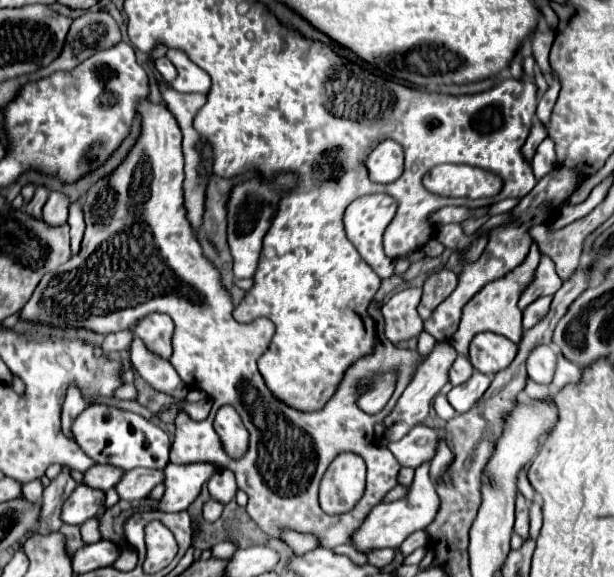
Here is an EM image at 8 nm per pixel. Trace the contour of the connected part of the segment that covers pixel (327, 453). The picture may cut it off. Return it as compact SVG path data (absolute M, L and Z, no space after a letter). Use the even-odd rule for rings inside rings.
M146 101L146 103L140 105L140 115L142 115L142 135L140 135L138 143L132 147L130 155L126 157L126 161L124 161L108 179L98 181L98 183L88 191L88 195L86 195L86 199L84 199L82 209L84 209L84 219L86 219L86 231L84 231L84 239L82 239L80 253L78 253L78 255L72 255L72 259L70 259L68 263L60 265L60 267L58 267L56 271L52 271L52 273L46 273L46 275L40 279L40 283L36 285L36 289L34 289L34 293L30 295L28 303L26 303L26 305L22 307L22 311L20 311L20 321L40 323L40 325L48 325L48 327L52 325L52 327L56 327L56 329L68 329L68 327L90 329L90 331L94 331L94 333L98 333L98 335L108 335L108 333L116 333L118 329L129 329L134 322L141 317L147 316L153 312L162 312L166 313L166 315L170 315L172 321L174 321L172 357L170 357L172 367L176 369L176 373L180 375L180 379L182 379L186 385L204 391L204 393L214 401L208 419L204 419L204 421L200 421L200 423L196 423L196 421L190 419L183 411L178 412L175 419L176 430L174 443L172 443L172 449L170 449L170 461L172 461L172 463L212 463L212 465L216 465L218 469L230 469L230 471L236 475L238 489L242 489L242 491L248 495L248 505L246 505L248 515L250 515L252 521L254 521L266 535L270 535L270 537L274 537L274 531L292 529L292 531L298 531L298 533L314 535L314 537L318 539L318 545L324 547L324 549L334 549L334 547L338 547L338 545L346 545L346 543L350 543L350 533L362 523L362 519L366 517L366 513L368 513L374 505L378 505L378 503L384 499L384 495L386 495L394 485L398 485L396 477L398 477L400 465L398 465L398 461L394 459L394 455L392 455L388 449L374 447L374 441L376 441L376 437L374 437L374 425L376 425L376 423L382 423L384 417L394 409L398 397L402 395L402 391L404 391L406 385L410 383L410 377L414 375L416 367L420 365L420 361L422 361L424 357L420 357L416 351L396 349L394 345L390 345L390 341L386 341L386 337L384 337L384 321L382 321L382 313L380 313L380 303L378 303L378 301L372 301L372 305L370 305L370 315L372 315L372 317L376 319L376 323L378 323L378 339L376 339L378 343L376 343L376 351L374 351L374 355L356 361L356 363L346 371L346 375L344 375L344 379L342 379L338 391L336 391L334 397L326 403L326 407L320 409L318 413L298 413L298 411L294 411L294 409L282 405L280 401L274 401L274 397L270 397L270 393L266 391L266 385L264 385L264 381L262 381L262 375L258 373L258 367L256 367L256 361L258 361L260 355L266 351L266 345L270 345L270 341L272 341L274 323L272 323L270 319L256 319L256 321L250 321L250 323L236 323L236 321L232 319L232 309L234 309L232 299L230 299L230 295L226 293L226 289L220 285L220 281L218 281L218 271L214 269L214 265L202 255L202 249L200 249L200 245L198 245L198 241L196 241L196 237L194 237L194 231L192 231L192 227L190 227L190 223L188 223L188 219L186 219L184 197L182 197L182 181L184 181L184 171L182 171L182 167L184 167L184 157L182 157L182 133L180 133L180 127L178 127L174 115L172 115L164 105L154 105L154 103ZM392 371L396 373L398 389L392 393L392 397L390 397L390 401L386 403L384 409L382 409L380 413L376 413L376 415L368 415L368 413L364 413L362 409L358 409L356 399L358 399L358 395L368 387L368 383L370 383L374 377L384 375L384 373L392 373ZM222 405L232 405L232 407L240 413L240 417L242 417L242 421L244 421L244 425L246 425L246 429L248 429L248 433L250 433L250 449L248 449L248 453L246 453L242 459L238 459L238 461L234 461L234 459L230 459L228 455L224 455L224 449L220 447L220 439L218 439L216 431L212 429L214 415L216 415L218 407L222 407ZM342 451L352 451L352 453L356 453L356 455L360 455L360 457L364 459L364 463L366 463L366 475L368 475L368 477L366 477L366 491L364 491L362 499L356 503L356 507L350 509L348 513L342 513L342 515L328 515L328 513L324 513L324 511L320 509L320 505L318 505L318 485L320 485L320 477L322 477L322 473L326 471L326 467L330 465L330 461L332 461L338 453L342 453Z

